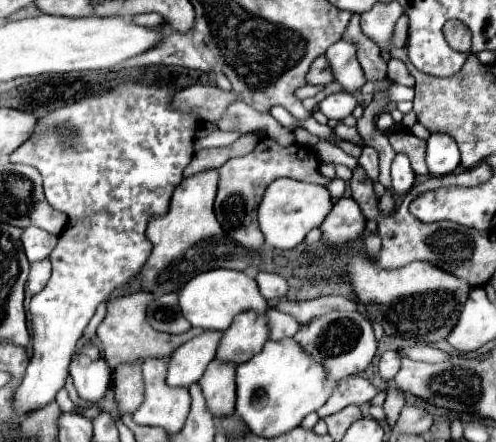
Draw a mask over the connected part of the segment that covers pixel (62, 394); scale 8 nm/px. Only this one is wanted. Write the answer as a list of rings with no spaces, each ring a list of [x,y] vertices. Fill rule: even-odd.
[[[60,389],[56,395],[56,403],[62,407],[62,411],[66,411],[66,413],[76,413],[76,403],[68,397],[68,391],[66,389]]]

